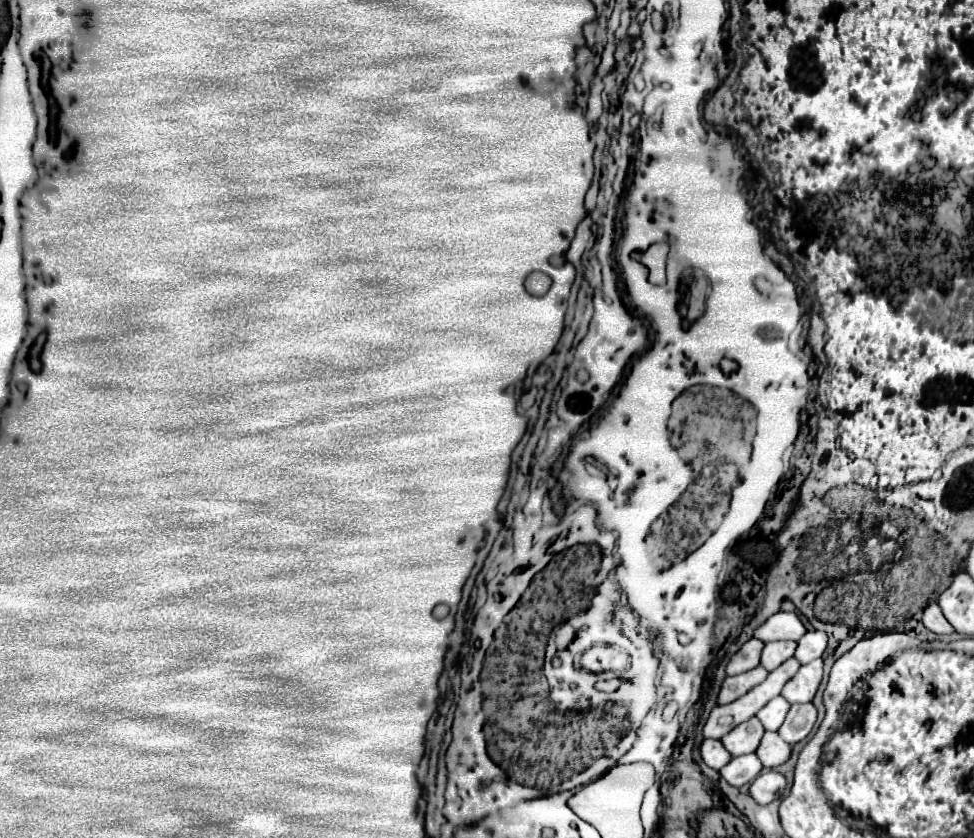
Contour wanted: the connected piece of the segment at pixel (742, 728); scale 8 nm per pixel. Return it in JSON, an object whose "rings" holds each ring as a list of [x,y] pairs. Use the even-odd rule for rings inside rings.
{"rings":[[[749,719],[741,725],[737,725],[731,733],[727,733],[721,743],[725,745],[725,749],[733,755],[733,757],[739,757],[739,755],[747,755],[747,753],[755,753],[755,749],[759,747],[759,741],[763,739],[763,725],[759,719]]]}

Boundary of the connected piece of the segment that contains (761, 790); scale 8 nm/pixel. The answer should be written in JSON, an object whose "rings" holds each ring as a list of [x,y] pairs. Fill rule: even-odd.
{"rings":[[[767,771],[767,773],[761,773],[751,783],[751,795],[757,803],[767,805],[767,803],[775,801],[777,797],[781,797],[785,793],[785,787],[787,787],[787,779],[781,773]]]}

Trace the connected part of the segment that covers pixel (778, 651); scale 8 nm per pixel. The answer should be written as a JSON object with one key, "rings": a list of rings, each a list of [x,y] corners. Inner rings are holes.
{"rings":[[[775,641],[775,643],[765,643],[763,655],[761,655],[761,665],[771,671],[777,669],[783,661],[791,659],[795,655],[795,643],[793,641]]]}

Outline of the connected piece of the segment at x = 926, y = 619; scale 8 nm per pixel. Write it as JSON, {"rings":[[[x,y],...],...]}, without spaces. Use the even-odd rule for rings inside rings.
{"rings":[[[937,603],[927,605],[927,609],[923,611],[923,623],[929,631],[933,631],[937,635],[953,635],[955,633],[955,629],[951,629],[951,623],[943,617]]]}

